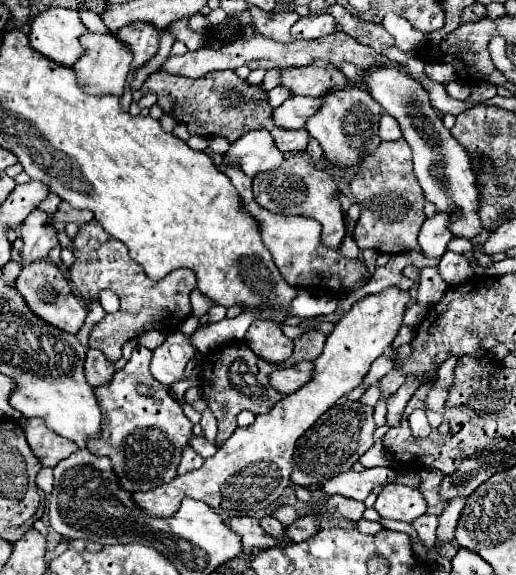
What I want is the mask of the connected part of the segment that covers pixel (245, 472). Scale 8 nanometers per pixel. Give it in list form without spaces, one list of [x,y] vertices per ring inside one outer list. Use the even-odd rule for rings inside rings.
[[[389,287],[381,293],[367,295],[357,301],[327,337],[323,353],[313,361],[313,375],[309,383],[299,387],[295,393],[285,395],[271,407],[271,411],[257,415],[253,425],[237,427],[235,433],[219,447],[219,451],[205,459],[203,467],[185,475],[177,475],[173,481],[147,493],[135,493],[133,499],[137,499],[145,511],[157,517],[173,515],[183,497],[193,497],[213,509],[219,507],[257,513],[269,507],[291,483],[289,477],[293,471],[297,439],[331,405],[335,405],[335,401],[351,393],[363,381],[371,363],[389,349],[401,327],[407,301],[409,293],[397,287]]]

